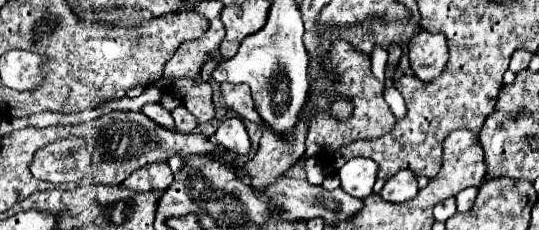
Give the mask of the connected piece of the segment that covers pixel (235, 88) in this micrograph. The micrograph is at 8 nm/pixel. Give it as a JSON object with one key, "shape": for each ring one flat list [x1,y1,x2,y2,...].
{"shape":[[223,83,221,85,225,103,229,109,233,109,239,117,253,121,257,125,263,125,263,119,259,117,259,113,255,113,255,105,251,99,251,91,247,89,247,85,231,85,231,83]]}

